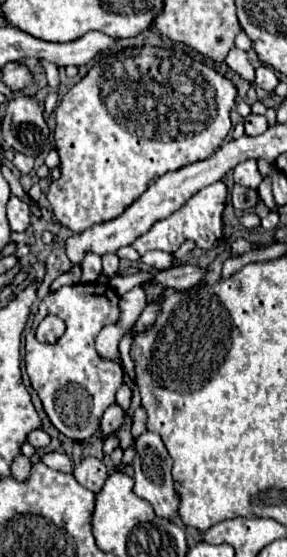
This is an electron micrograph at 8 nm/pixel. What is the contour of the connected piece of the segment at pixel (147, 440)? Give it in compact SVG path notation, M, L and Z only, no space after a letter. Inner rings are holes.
M144 432L136 438L134 442L134 492L144 498L146 502L152 504L156 516L164 516L164 518L174 518L176 510L178 510L178 496L174 492L174 480L172 480L172 458L162 442L162 438L156 432Z

